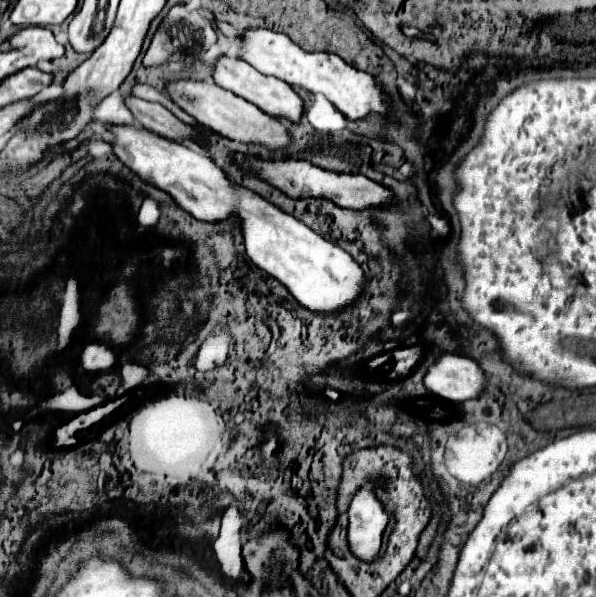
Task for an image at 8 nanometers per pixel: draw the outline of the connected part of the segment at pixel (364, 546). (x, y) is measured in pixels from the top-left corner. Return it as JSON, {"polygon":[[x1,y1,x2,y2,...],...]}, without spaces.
{"polygon":[[363,487,359,495,351,501,349,507,349,543,351,551,359,559,375,559,381,549,383,531,387,529,389,515,383,509,383,503,375,499,371,487]]}

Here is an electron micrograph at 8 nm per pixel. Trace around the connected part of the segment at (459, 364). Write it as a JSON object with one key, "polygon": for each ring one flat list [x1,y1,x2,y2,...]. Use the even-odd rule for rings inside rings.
{"polygon":[[443,353,427,369,423,385,433,395,461,403,481,395,485,387,485,375,473,359,453,353]]}

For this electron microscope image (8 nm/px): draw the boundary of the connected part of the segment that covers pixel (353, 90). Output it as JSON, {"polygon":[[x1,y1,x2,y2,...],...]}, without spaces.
{"polygon":[[265,27,259,29,243,29,241,31,241,51,239,59,251,63,263,75,273,75,289,85,301,85,313,95,323,95,331,101,345,117,357,121,365,119,369,113,387,113,387,95,381,91,381,85,369,73,357,71,347,65,335,53,309,53,293,43,285,33,277,33]]}

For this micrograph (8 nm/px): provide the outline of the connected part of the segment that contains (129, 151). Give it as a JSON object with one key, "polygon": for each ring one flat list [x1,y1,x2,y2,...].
{"polygon":[[113,125,111,133,115,135,111,147,117,159,147,183,167,191,177,201,177,205,189,211,195,219,215,223,219,219,231,219,231,215,239,215,243,221,249,259,259,269,281,281,299,301,299,305,315,313,337,313,361,297,365,289,365,275,355,259,347,255,347,251,335,243,325,241,305,223,271,205,253,191,235,187,209,155,191,151,177,141,131,125]]}

